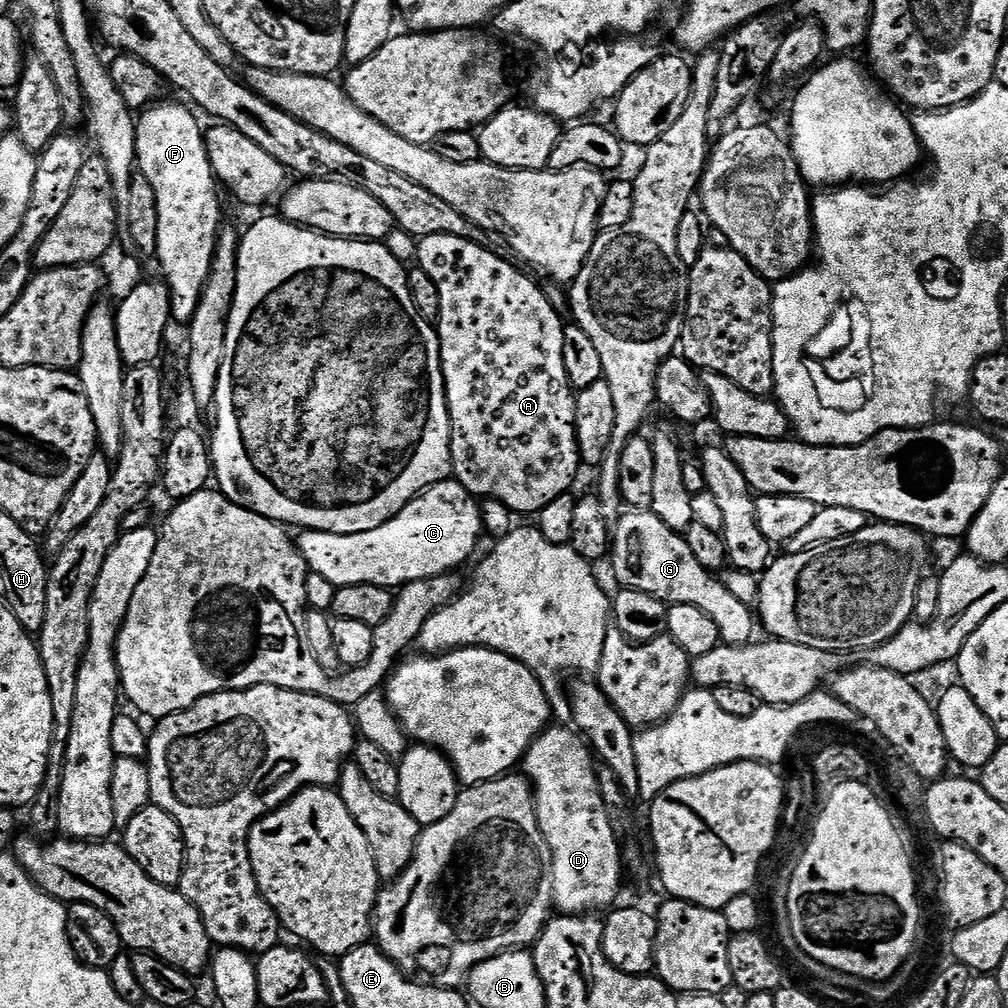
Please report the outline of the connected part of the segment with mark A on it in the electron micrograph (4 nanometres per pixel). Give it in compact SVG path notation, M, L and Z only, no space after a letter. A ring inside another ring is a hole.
M434 234L419 237L416 245L415 263L420 264L419 271L428 276L438 286L440 294L440 318L438 331L440 334L440 369L444 375L444 393L450 414L452 427L452 476L471 496L483 498L489 496L500 504L505 504L512 512L532 512L539 514L554 498L565 495L568 488L576 480L582 469L578 438L576 437L576 392L570 378L566 374L566 361L562 359L562 338L566 327L561 313L552 308L548 301L547 291L539 288L524 272L519 272L508 260L503 260L488 246L476 244L466 238L454 238L450 234Z

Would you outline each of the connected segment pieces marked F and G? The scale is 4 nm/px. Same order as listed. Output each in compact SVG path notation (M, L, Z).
M157 102L139 113L136 120L136 158L139 175L149 180L150 186L154 186L154 194L158 194L158 242L155 259L160 260L160 268L164 271L162 280L167 284L168 295L172 298L172 319L176 322L191 322L210 278L216 239L220 237L220 196L216 193L218 181L213 176L212 164L208 161L205 133L202 128L200 132L200 124L196 121L197 113L187 103L164 103Z
M628 510L620 518L617 524L615 521L610 545L610 561L612 560L612 572L616 575L617 585L654 594L654 598L669 606L685 604L706 610L706 614L718 622L723 643L746 644L753 639L753 609L734 598L734 594L726 590L723 579L708 572L702 562L694 558L687 539L681 533L666 526L666 522L662 522L662 518L651 510Z

